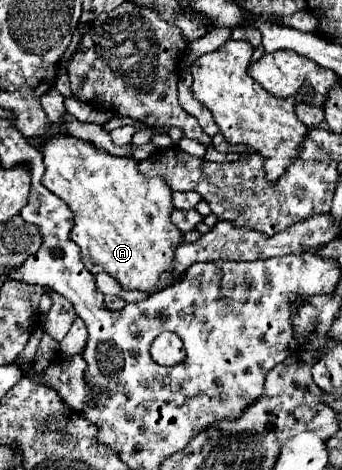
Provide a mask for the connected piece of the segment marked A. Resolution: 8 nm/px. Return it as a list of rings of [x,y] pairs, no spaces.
[[[71,135],[49,139],[43,145],[41,153],[45,157],[43,185],[69,205],[75,221],[71,229],[71,241],[81,247],[83,265],[91,273],[105,271],[115,277],[123,289],[141,291],[145,295],[153,295],[179,281],[179,277],[171,277],[163,287],[159,285],[159,277],[163,273],[173,273],[173,255],[177,245],[183,243],[181,231],[171,223],[171,213],[175,211],[171,199],[173,191],[161,177],[143,177],[133,157],[113,157],[101,149],[95,149],[91,143],[75,139]]]

